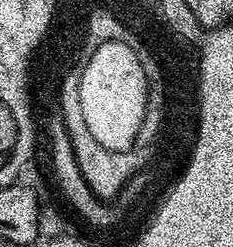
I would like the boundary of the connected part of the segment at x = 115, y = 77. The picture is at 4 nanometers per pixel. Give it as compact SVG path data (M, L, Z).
M115 40L107 41L91 54L83 70L79 99L83 118L87 118L87 130L91 130L91 138L99 142L99 146L125 152L136 145L139 126L143 126L149 105L149 90L144 68L131 46Z

